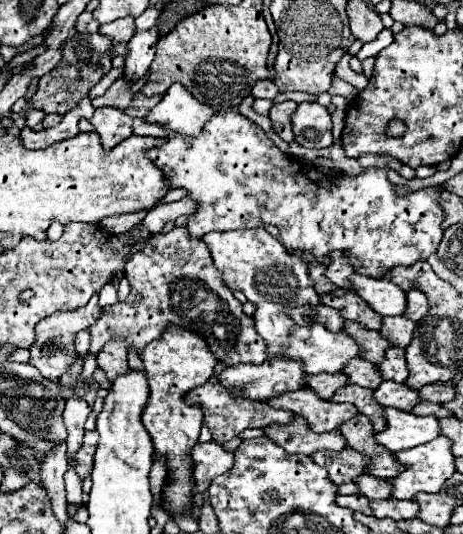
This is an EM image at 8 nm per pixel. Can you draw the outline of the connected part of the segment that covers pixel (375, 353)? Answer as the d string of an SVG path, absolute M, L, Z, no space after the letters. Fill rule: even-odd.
M347 321L343 329L349 331L349 335L353 335L357 339L357 343L361 343L361 347L363 347L361 357L365 357L377 365L385 359L385 351L389 349L389 341L379 331L367 329L365 325L355 323L355 321Z

